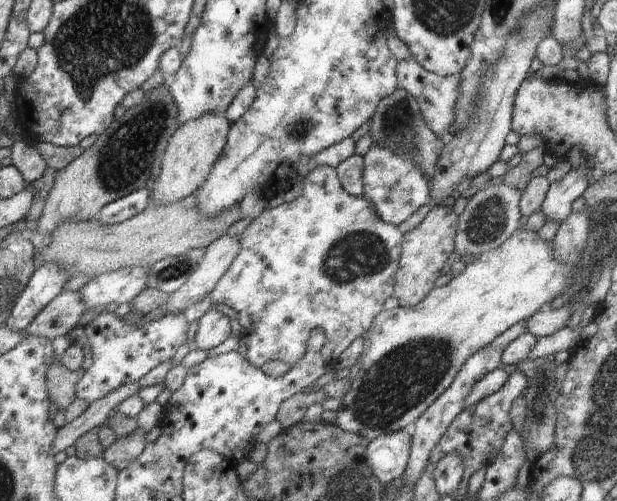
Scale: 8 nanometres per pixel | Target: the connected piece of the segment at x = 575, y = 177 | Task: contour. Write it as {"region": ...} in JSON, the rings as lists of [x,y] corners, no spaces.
{"region":[[[582,167],[567,173],[560,181],[549,185],[542,207],[539,211],[544,215],[545,221],[562,223],[571,213],[572,204],[588,187],[585,171]]]}

